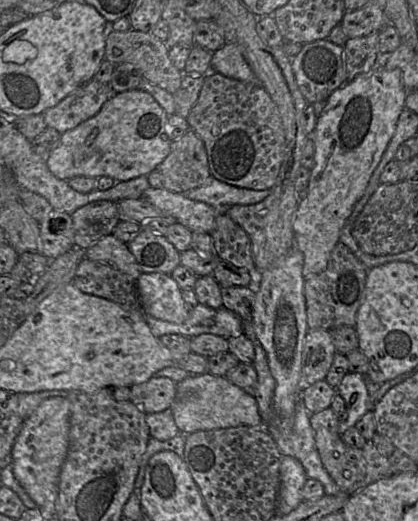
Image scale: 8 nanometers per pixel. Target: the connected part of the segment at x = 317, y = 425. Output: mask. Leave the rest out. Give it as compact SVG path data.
M331 407L311 414L310 423L323 466L341 492L350 496L373 482L397 474L372 441L367 441L362 448L351 447L342 441L338 432L339 417Z

